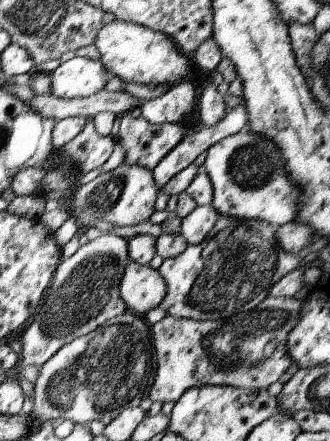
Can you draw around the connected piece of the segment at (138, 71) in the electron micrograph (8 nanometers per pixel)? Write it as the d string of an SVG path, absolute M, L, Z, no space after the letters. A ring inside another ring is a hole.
M117 19L112 20L100 28L94 45L100 52L100 61L104 64L104 68L111 75L122 78L124 82L146 84L146 86L168 84L174 87L183 79L190 81L188 57L177 52L174 42L166 34L151 30L146 26Z

